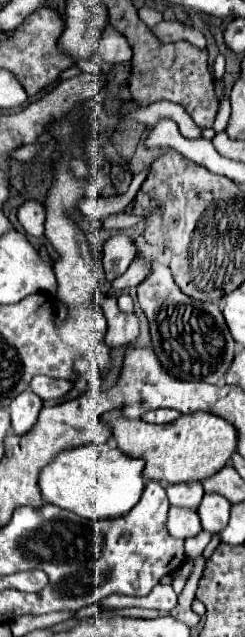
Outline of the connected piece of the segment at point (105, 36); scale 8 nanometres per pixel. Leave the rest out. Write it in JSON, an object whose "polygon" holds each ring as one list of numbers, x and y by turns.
{"polygon":[[106,27,104,33,102,33,102,39,100,39,100,45,98,45,98,55,106,63,116,65,116,63,130,61,132,49,130,49,126,39,118,31,114,31,112,27]]}

